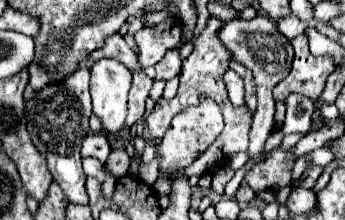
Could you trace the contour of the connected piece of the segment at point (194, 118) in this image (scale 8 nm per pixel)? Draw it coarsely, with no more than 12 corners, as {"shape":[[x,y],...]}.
{"shape":[[212,99],[178,113],[156,147],[172,179],[222,131]]}

